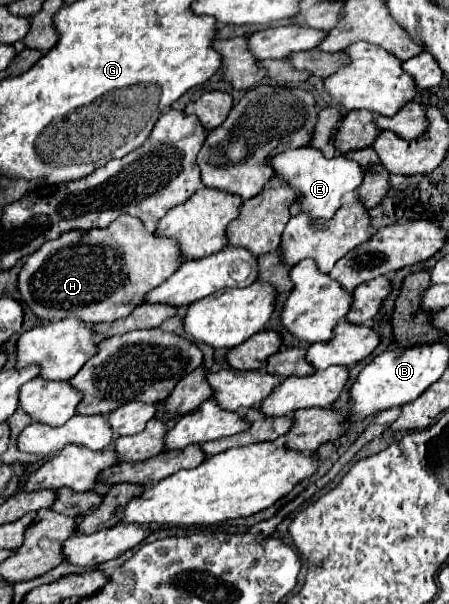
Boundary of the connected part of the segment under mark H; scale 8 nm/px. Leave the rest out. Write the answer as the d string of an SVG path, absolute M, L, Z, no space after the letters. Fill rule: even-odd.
M119 215L105 229L69 231L55 241L43 243L21 267L17 289L39 319L61 321L75 317L87 325L117 321L177 271L179 255L173 239L153 239L153 231L139 219Z

